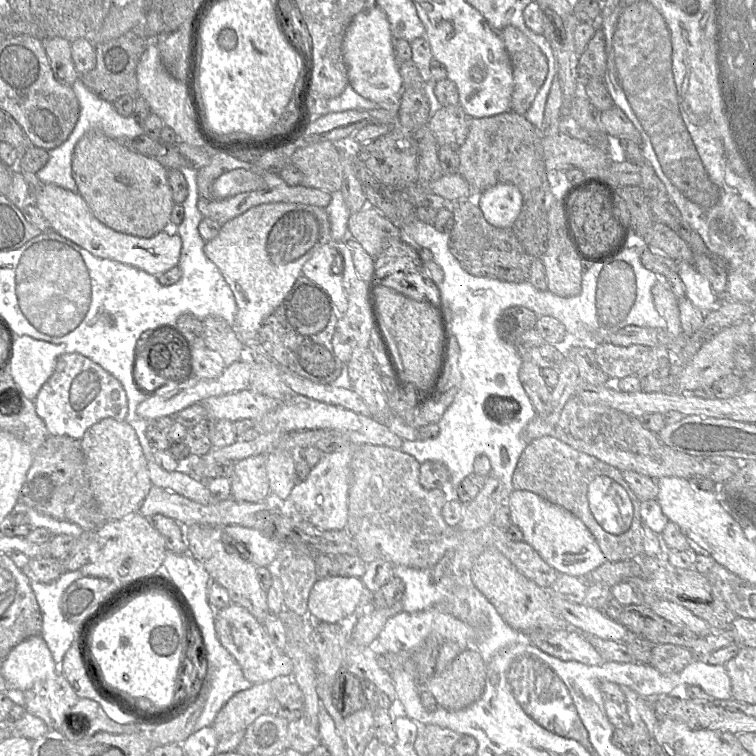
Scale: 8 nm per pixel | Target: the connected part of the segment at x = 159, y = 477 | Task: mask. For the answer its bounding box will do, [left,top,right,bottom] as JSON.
[147,459,216,504]

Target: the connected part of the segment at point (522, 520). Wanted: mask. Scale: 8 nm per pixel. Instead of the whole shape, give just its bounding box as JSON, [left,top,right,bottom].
[507,490,606,577]

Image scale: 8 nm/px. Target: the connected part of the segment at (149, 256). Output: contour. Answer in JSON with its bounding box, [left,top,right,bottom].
[33,184,182,276]

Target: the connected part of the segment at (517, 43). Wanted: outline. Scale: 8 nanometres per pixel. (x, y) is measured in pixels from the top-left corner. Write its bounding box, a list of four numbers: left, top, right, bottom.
[499,26,548,115]

